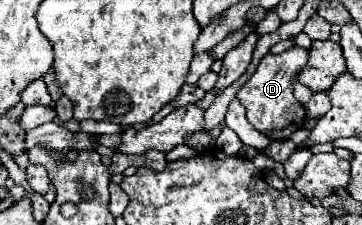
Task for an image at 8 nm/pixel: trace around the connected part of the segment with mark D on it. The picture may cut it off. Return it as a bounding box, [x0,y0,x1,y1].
[238,45,308,139]

